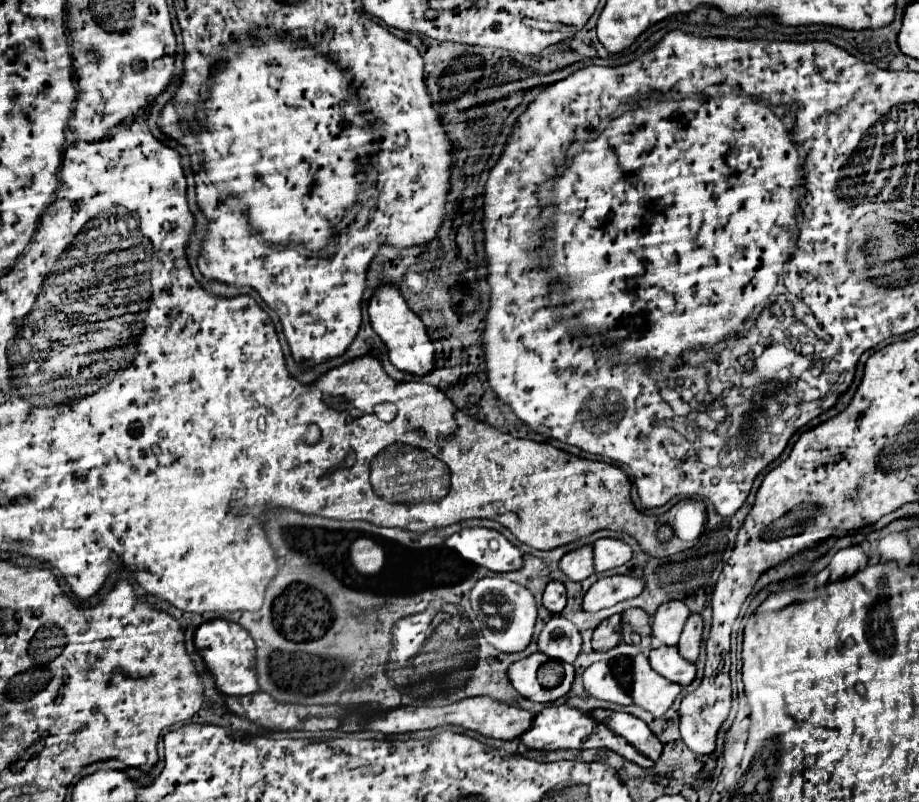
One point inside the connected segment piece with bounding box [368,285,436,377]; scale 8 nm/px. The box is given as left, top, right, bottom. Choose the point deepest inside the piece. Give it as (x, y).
(409, 348)

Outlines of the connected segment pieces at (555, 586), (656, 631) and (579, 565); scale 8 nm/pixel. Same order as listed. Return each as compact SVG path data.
M550 581L544 591L544 607L552 613L562 613L566 605L566 587L560 581Z
M680 599L662 603L652 619L652 635L664 645L678 645L682 627L688 617L690 611Z
M584 545L568 555L562 557L560 569L572 579L572 581L584 581L594 573L594 553L592 545Z

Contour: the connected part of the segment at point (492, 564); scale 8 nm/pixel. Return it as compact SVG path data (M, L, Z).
M462 529L448 537L446 545L458 551L464 559L494 573L518 571L522 567L522 551L494 529Z

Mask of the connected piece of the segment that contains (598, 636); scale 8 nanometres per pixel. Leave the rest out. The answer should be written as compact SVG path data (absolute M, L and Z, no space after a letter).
M612 615L606 621L602 621L592 637L592 647L594 651L608 651L612 647L616 647L622 641L622 631L620 631L620 621L622 615Z

